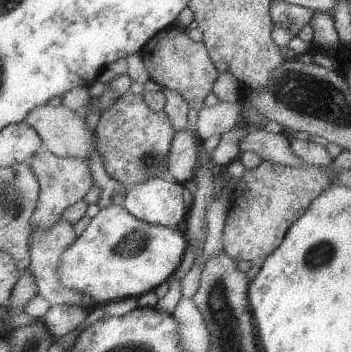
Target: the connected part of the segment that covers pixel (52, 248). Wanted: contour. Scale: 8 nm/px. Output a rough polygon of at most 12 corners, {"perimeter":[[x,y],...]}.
{"perimeter":[[65,217],[32,232],[28,265],[38,293],[53,306],[90,311],[93,296],[67,287],[59,275],[62,255],[77,238]]}

